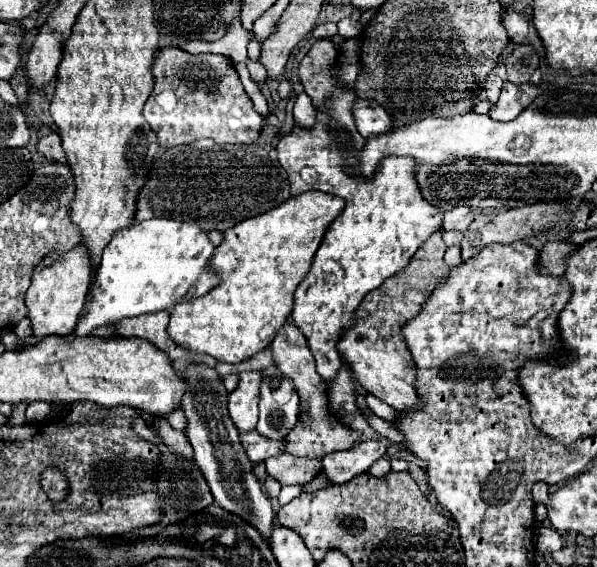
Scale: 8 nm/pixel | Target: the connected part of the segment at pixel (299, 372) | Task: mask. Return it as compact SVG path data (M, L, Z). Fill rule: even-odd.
M291 322L283 324L281 330L277 332L277 336L271 342L271 352L273 352L275 366L285 376L289 376L293 380L295 390L299 392L301 402L303 402L303 410L305 410L299 416L299 422L293 428L293 432L289 432L289 436L285 438L287 440L287 452L295 454L295 456L319 458L319 456L329 454L333 450L347 450L347 448L355 446L359 434L349 430L347 426L339 424L329 414L329 408L327 408L327 388L325 388L325 384L321 382L321 378L319 378L319 374L315 370L315 358L313 358L313 354L309 350L307 338L301 334L301 330L295 324L291 324Z

